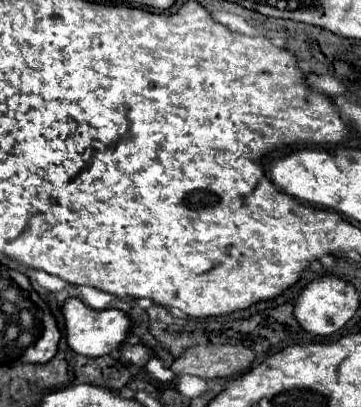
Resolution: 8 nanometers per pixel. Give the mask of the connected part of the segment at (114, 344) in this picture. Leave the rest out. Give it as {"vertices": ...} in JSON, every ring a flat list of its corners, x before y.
{"vertices":[[75,296,65,300,61,314,63,314,63,320,65,320,65,332,67,332,65,336,67,336,69,348,75,350,77,354,91,356,91,358,115,352,125,342,129,328,131,328,131,320,121,310,113,310,113,308,95,310]]}

